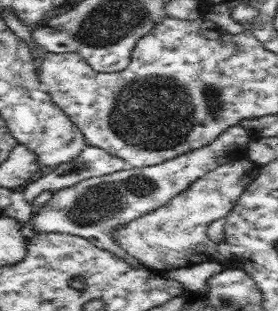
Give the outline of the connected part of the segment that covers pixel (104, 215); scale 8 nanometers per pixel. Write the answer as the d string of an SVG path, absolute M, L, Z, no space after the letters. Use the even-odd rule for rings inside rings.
M240 123L227 128L217 139L207 145L193 150L178 158L154 166L133 168L127 166L121 171L92 177L71 187L54 191L51 199L42 205L34 215L33 227L36 233L65 233L89 239L97 247L110 251L126 259L131 267L142 265L136 257L130 256L118 246L114 238L114 230L120 225L131 223L141 215L155 211L165 203L169 203L176 195L185 191L191 183L203 175L214 171L227 163L247 158L248 145L253 137L248 129Z

